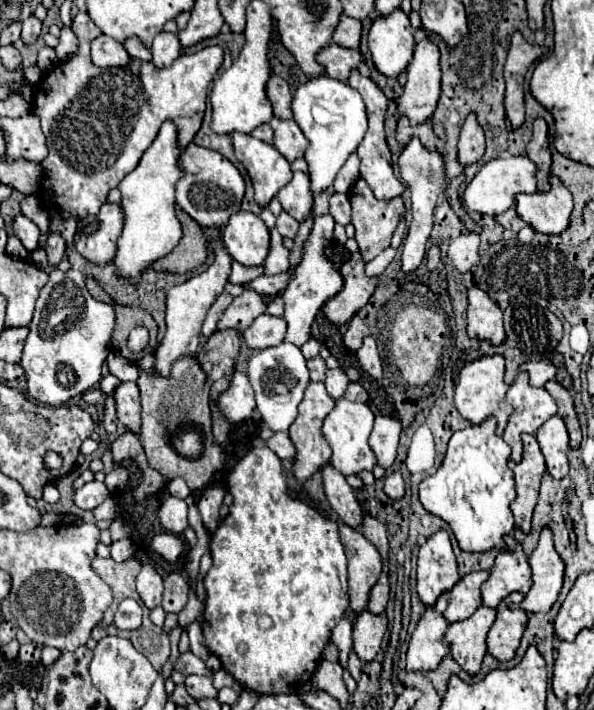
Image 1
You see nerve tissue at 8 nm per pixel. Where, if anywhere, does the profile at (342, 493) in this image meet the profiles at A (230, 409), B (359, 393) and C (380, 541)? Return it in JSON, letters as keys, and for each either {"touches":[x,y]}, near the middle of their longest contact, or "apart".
{"A":"apart","B":"apart","C":{"touches":[362,520]}}

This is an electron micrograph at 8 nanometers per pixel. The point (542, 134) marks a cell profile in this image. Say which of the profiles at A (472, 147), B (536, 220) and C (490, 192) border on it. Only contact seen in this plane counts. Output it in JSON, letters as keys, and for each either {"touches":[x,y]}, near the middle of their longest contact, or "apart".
{"A":"apart","B":{"touches":[548,183]},"C":{"touches":[536,170]}}

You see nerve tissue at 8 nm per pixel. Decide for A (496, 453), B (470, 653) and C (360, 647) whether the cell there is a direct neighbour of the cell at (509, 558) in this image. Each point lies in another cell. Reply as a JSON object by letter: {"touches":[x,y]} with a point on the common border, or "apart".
{"A":{"touches":[505,543]},"B":{"touches":[489,606]},"C":"apart"}

